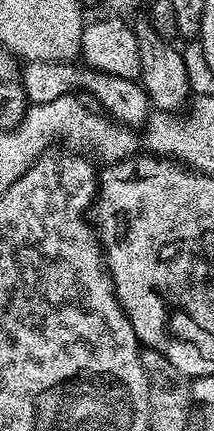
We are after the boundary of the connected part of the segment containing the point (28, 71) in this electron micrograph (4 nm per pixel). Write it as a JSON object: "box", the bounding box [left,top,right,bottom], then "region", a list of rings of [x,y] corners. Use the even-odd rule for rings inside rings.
{"box":[22,60,152,130],"region":[[[32,60],[22,68],[22,85],[26,99],[30,104],[52,102],[55,98],[69,96],[75,90],[85,90],[98,99],[101,111],[110,119],[130,130],[138,130],[145,125],[152,115],[150,97],[147,96],[138,80],[120,78],[116,74],[95,72],[89,67],[77,68],[74,62],[56,60]]]}

